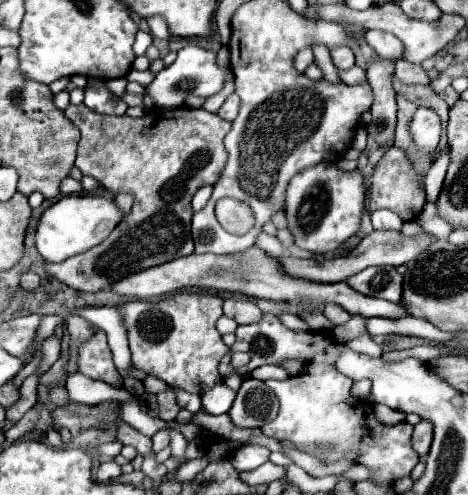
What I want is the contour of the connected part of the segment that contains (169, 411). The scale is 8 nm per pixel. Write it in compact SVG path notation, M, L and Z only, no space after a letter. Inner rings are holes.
M174 389L172 391L162 391L156 397L158 397L158 407L160 407L158 417L164 419L164 421L168 421L168 423L174 421L176 415L178 415L178 411L180 411L180 407L176 403L176 391Z

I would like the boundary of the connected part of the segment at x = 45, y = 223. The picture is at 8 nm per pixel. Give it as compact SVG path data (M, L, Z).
M72 195L62 197L58 203L48 207L40 217L36 231L36 247L40 255L50 263L62 263L74 255L80 255L100 245L110 231L122 221L124 213L118 209L114 199L100 195Z

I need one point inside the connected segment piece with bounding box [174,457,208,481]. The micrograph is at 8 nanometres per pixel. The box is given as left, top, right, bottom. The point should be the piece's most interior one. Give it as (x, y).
(192, 468)

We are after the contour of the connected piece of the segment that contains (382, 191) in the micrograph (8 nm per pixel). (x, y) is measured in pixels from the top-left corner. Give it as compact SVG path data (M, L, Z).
M390 147L384 153L384 157L380 159L380 163L376 165L374 175L370 179L370 189L368 189L368 207L370 207L370 211L390 209L390 211L398 213L404 221L410 221L410 219L416 219L422 213L424 203L426 203L426 195L424 195L424 189L420 185L418 171L414 169L410 159L406 157L404 149Z

